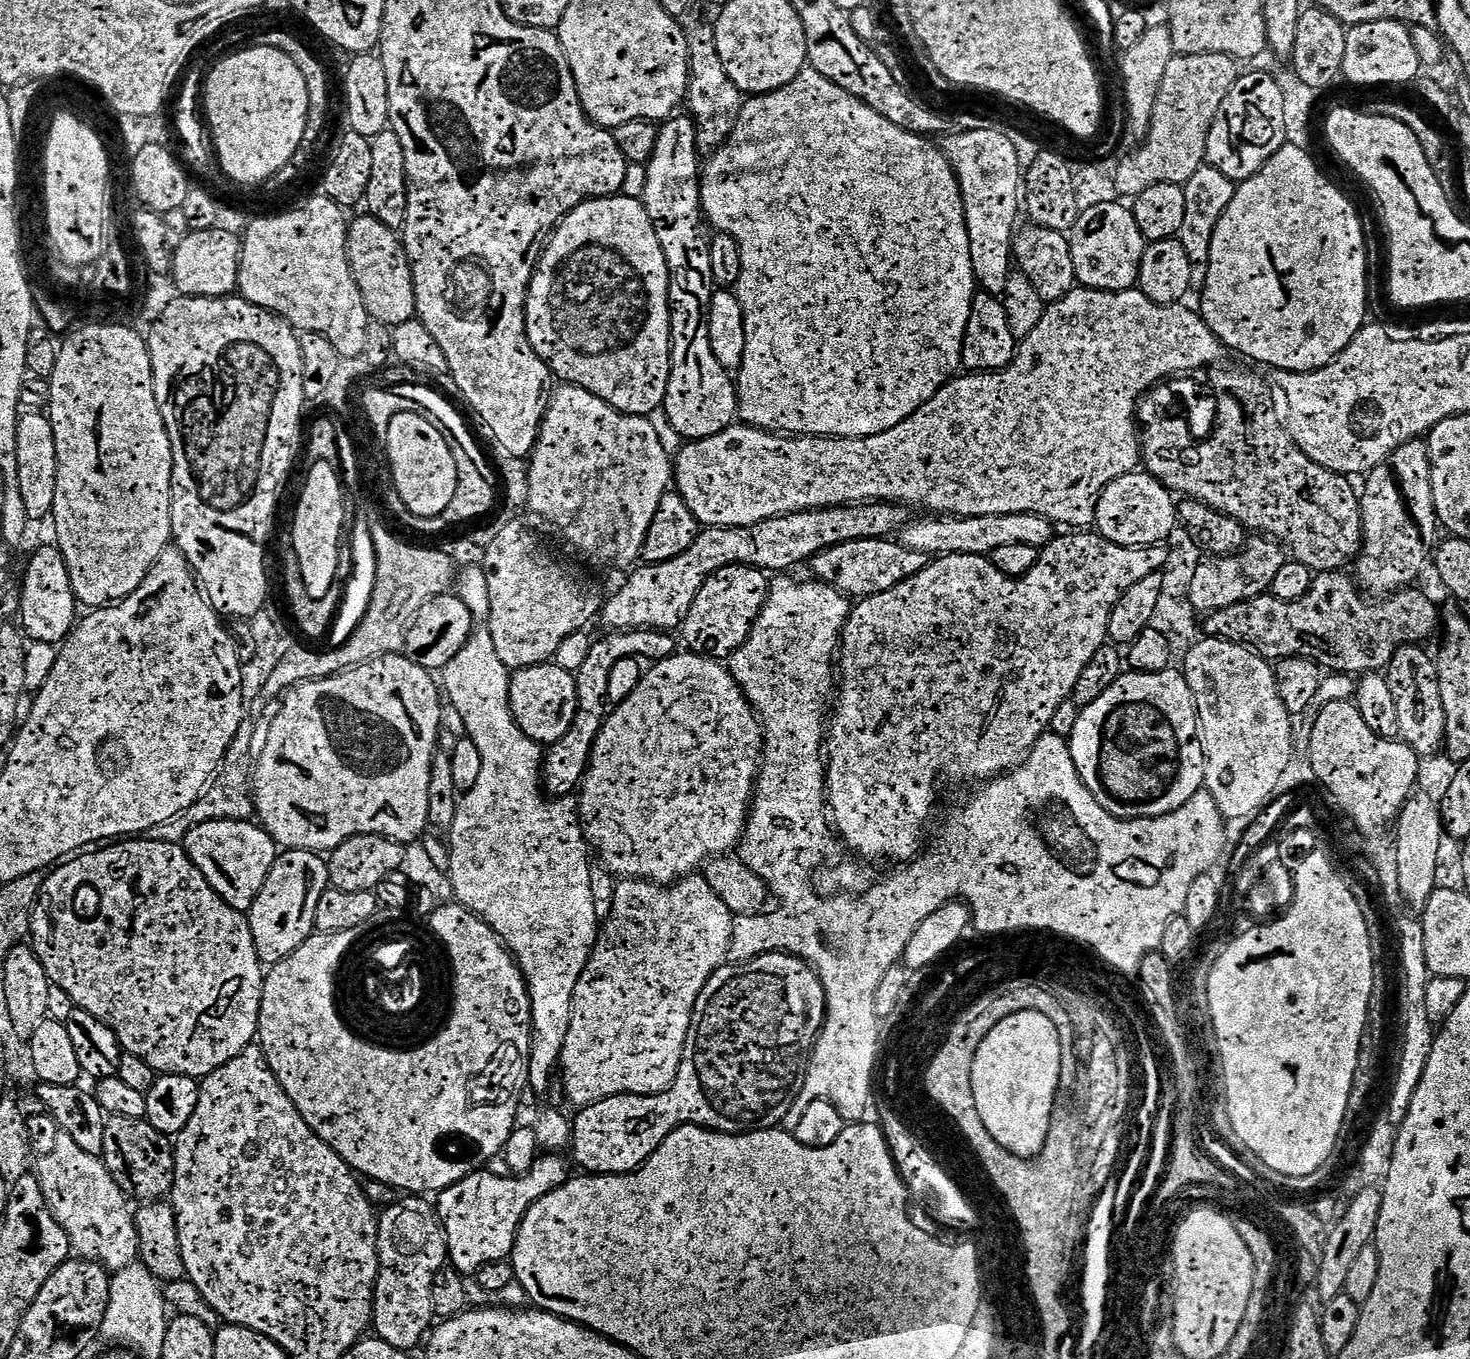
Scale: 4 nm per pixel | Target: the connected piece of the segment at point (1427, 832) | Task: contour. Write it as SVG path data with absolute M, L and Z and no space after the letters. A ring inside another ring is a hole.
M1413 794L1405 802L1395 824L1400 894L1405 904L1423 906L1438 887L1436 867L1440 864L1440 843L1446 840L1440 804L1428 796Z

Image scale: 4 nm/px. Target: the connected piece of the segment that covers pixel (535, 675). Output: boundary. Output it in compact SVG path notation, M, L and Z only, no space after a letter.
M556 662L520 667L511 673L512 684L507 685L512 716L525 734L540 746L558 742L578 720L576 715L576 677L559 667Z

